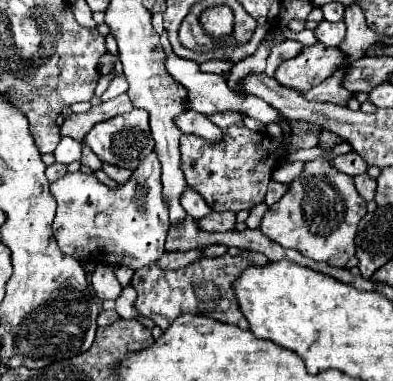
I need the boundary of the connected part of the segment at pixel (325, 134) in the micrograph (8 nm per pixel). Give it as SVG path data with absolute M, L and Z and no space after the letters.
M322 130L320 132L320 142L318 142L318 146L322 148L322 150L330 150L330 148L334 148L336 144L340 144L342 142L342 138L338 138L334 132L330 134L328 130Z

